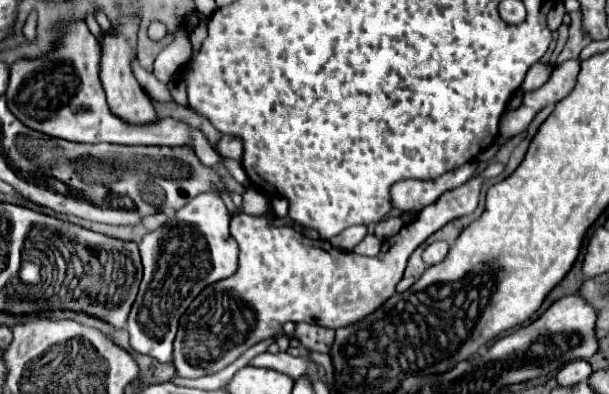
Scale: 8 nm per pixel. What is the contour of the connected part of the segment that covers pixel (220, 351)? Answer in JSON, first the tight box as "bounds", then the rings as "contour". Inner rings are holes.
{"bounds":[174,162,504,378],"contour":[[[490,162],[478,176],[444,192],[434,204],[420,210],[394,238],[388,238],[378,256],[336,250],[328,240],[312,240],[286,226],[276,228],[271,223],[275,214],[250,216],[240,212],[233,216],[230,234],[240,248],[238,270],[234,276],[204,288],[192,302],[192,308],[180,318],[174,340],[174,366],[178,376],[200,378],[226,368],[250,346],[264,338],[278,336],[288,320],[312,322],[334,330],[360,322],[394,294],[406,262],[418,244],[446,222],[472,214],[478,206],[482,184],[502,170],[504,164]]]}

